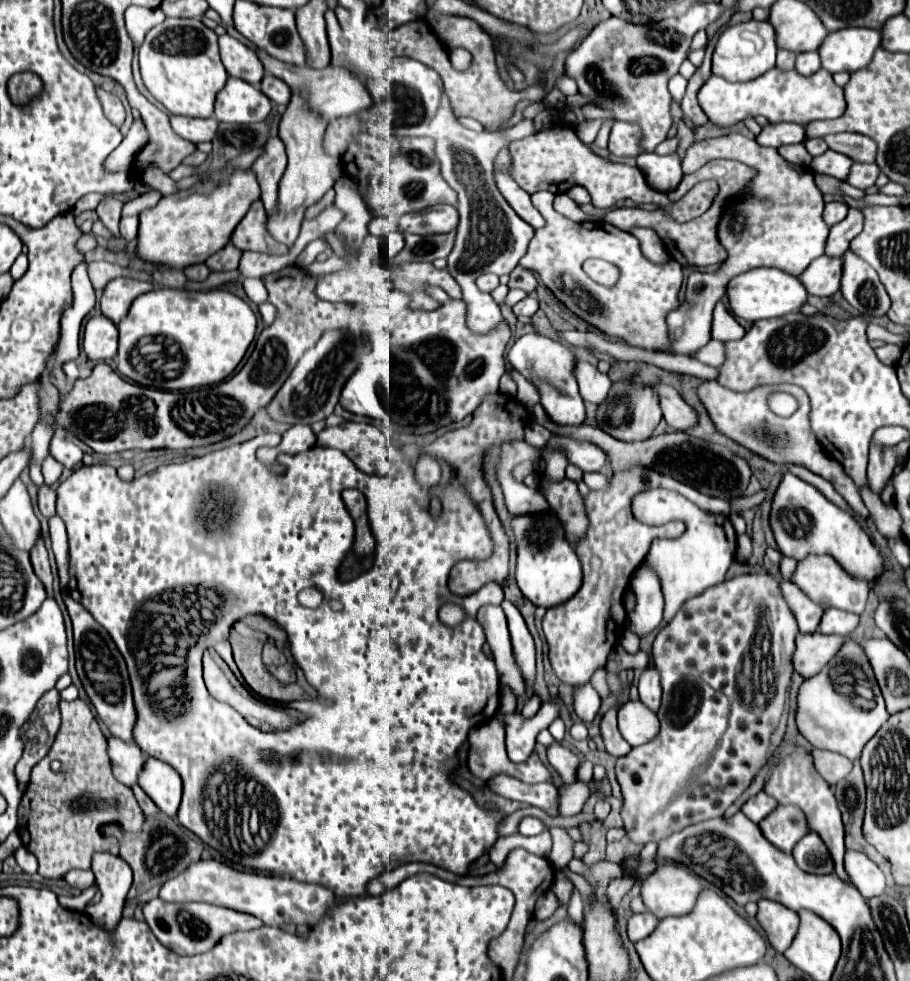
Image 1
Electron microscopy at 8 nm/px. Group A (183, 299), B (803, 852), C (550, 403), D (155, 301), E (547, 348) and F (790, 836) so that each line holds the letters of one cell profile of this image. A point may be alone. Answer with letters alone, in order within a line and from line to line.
A D
B
C E
F

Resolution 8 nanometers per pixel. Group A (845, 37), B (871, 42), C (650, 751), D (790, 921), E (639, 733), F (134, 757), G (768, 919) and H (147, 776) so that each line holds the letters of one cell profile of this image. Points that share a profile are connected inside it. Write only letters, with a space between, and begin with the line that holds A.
A B
C
D G
E
F
H

